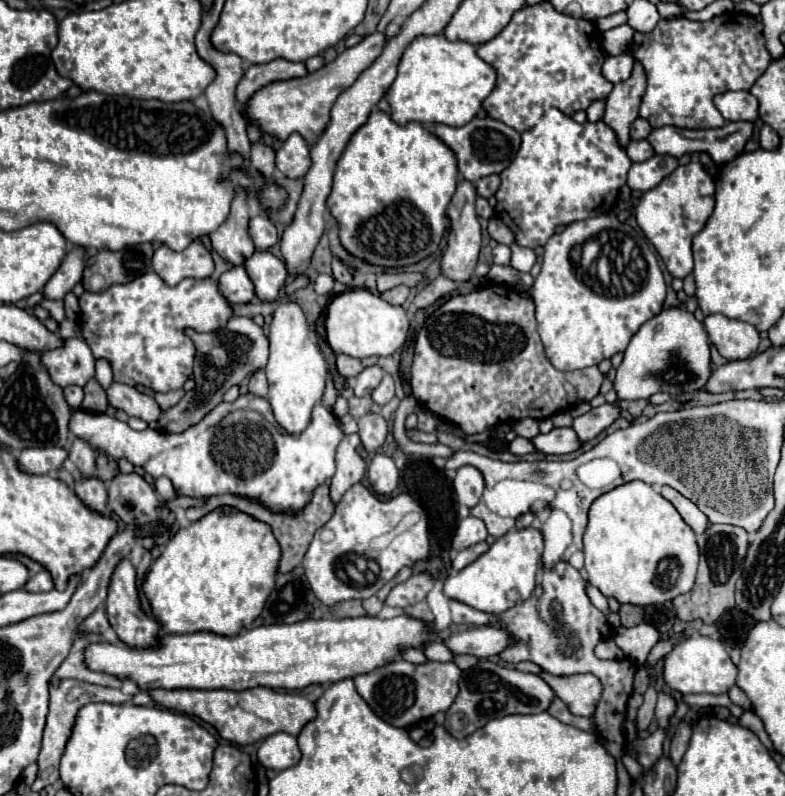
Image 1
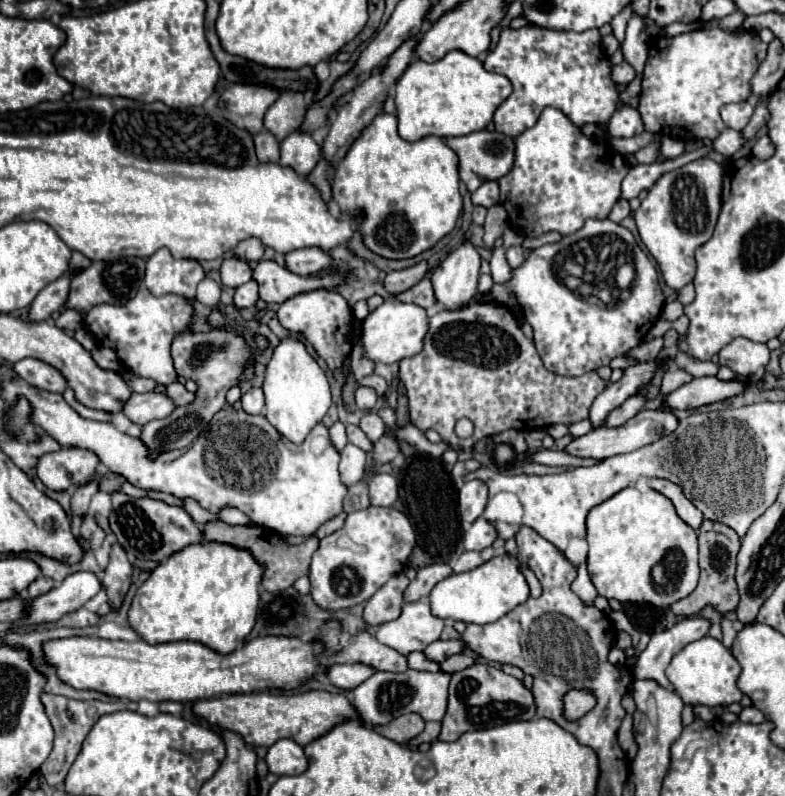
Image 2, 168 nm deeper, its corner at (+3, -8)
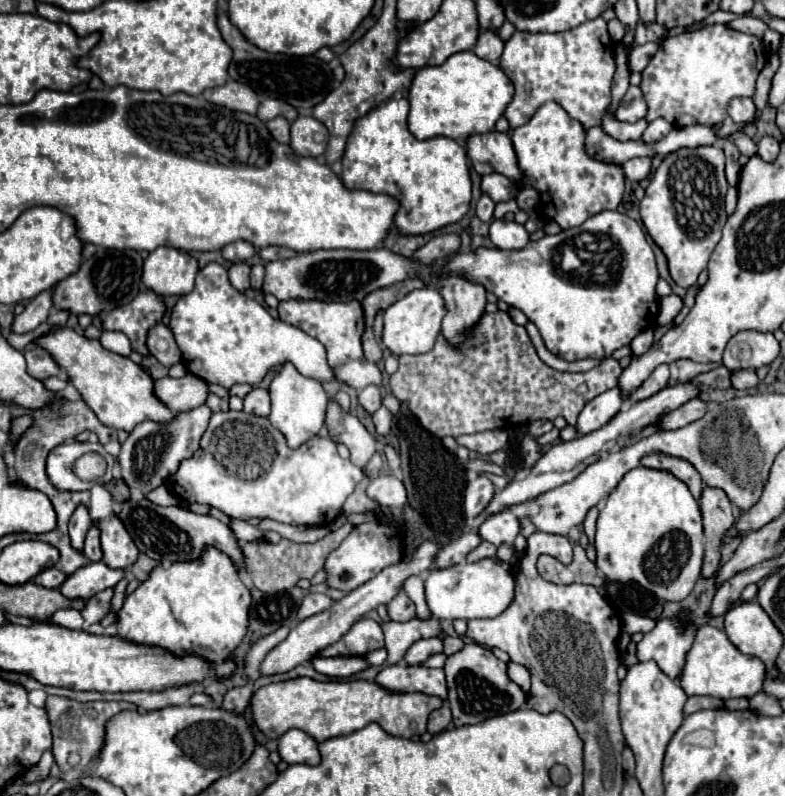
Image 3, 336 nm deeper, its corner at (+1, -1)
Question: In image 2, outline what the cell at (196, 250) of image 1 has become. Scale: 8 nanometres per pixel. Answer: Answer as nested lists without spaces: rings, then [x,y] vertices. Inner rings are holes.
[[[160,248],[146,262],[144,284],[154,296],[178,294],[188,300],[196,296],[196,286],[204,278],[204,270],[196,260],[176,260],[166,248]]]

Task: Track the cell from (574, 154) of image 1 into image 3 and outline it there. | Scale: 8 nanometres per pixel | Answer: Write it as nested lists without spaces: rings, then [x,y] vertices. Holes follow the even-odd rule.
[[[546,101],[526,125],[514,129],[512,145],[522,171],[520,187],[532,187],[538,191],[538,211],[546,221],[556,221],[562,229],[572,229],[604,209],[618,209],[622,203],[622,167],[592,159],[586,153],[584,127],[576,119],[568,117],[558,103]]]

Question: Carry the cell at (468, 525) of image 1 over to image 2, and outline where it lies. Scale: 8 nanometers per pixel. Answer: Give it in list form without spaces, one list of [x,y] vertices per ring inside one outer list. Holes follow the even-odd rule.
[[[478,518],[472,528],[464,534],[464,548],[466,550],[484,550],[488,546],[494,544],[494,540],[498,538],[496,528],[486,520],[486,518]]]

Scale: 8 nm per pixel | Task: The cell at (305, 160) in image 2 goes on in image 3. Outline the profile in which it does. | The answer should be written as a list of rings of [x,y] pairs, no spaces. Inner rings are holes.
[[[300,115],[292,123],[290,147],[296,155],[300,155],[300,157],[320,157],[326,151],[326,141],[328,141],[328,131],[318,119]],[[318,133],[322,135],[320,141],[316,139]]]

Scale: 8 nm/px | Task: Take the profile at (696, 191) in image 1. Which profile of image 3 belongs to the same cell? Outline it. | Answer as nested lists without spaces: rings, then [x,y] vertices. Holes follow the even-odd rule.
[[[704,145],[696,149],[684,147],[664,157],[654,179],[646,187],[644,199],[640,201],[644,227],[654,243],[664,251],[672,279],[684,289],[696,283],[700,271],[708,265],[710,253],[720,241],[722,227],[728,219],[724,211],[726,187],[724,153],[718,145]]]

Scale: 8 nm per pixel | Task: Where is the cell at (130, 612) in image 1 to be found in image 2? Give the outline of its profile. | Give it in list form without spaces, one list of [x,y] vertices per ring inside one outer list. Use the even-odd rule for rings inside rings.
[[[112,544],[110,550],[110,562],[104,570],[102,584],[108,592],[108,598],[114,608],[122,604],[122,598],[126,596],[130,588],[130,578],[132,578],[132,564],[128,562],[128,556],[120,544]]]

